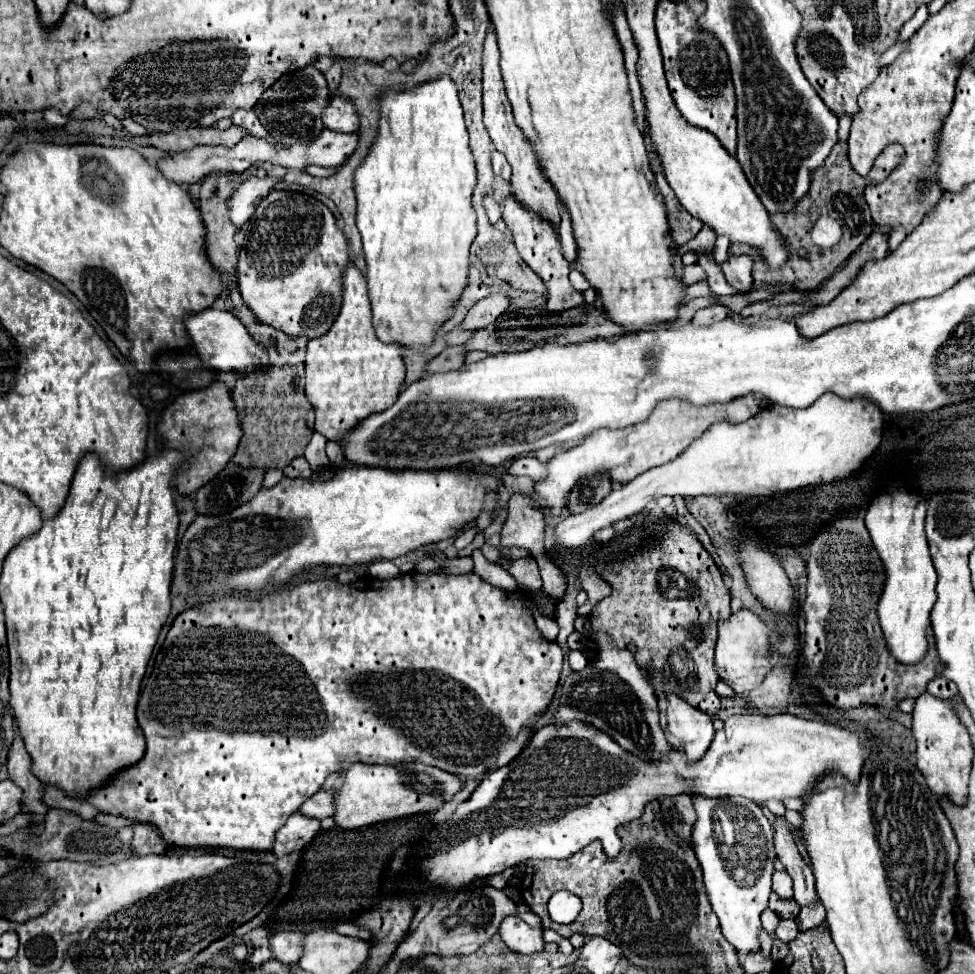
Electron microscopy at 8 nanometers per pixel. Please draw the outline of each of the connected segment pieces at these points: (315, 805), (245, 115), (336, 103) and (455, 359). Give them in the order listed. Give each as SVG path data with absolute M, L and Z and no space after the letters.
M320 789L310 799L306 799L298 811L306 817L312 817L312 819L330 817L332 815L332 791L322 791Z
M236 109L234 115L232 115L232 123L238 125L238 127L242 127L242 129L246 129L248 133L252 133L252 135L256 135L256 137L264 137L264 139L270 141L270 143L274 143L274 145L281 145L270 135L270 133L268 133L268 131L264 131L264 127L262 127L260 121L256 119L254 111Z
M340 95L332 97L328 107L322 111L322 123L330 131L342 131L342 133L356 133L358 119L356 111L352 111L352 103L344 103Z
M452 347L452 349L442 351L438 357L430 359L426 363L426 375L430 375L430 373L444 373L444 371L452 371L456 367L462 367L464 355L466 355L466 351L462 347Z

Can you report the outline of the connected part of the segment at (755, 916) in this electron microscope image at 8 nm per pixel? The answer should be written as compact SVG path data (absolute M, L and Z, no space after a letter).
M692 795L692 803L696 811L692 845L722 933L740 953L756 951L760 947L758 931L762 929L760 913L768 907L768 897L772 893L770 877L776 857L772 825L754 801L736 803L728 797L708 799L704 795Z

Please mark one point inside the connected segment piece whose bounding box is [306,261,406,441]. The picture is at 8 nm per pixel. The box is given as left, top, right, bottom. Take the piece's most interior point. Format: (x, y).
(349, 372)

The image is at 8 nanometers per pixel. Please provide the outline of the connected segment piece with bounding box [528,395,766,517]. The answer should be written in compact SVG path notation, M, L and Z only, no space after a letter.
M746 395L744 399L732 399L732 403L722 403L722 405L712 405L712 407L692 407L690 403L676 403L676 401L664 401L658 403L656 409L648 419L642 423L636 423L632 427L622 427L622 429L600 429L586 439L582 439L576 447L558 451L550 461L544 463L546 477L540 481L534 481L534 495L538 495L544 505L534 497L528 495L528 499L534 503L536 509L542 513L550 513L558 517L564 507L566 507L566 497L570 491L576 487L578 481L588 479L590 475L602 475L600 469L604 469L610 475L612 483L628 483L642 471L648 471L656 465L672 461L688 443L694 439L702 437L704 431L708 431L710 425L728 421L728 423L740 423L756 415L756 411L764 409L766 403L760 399L760 395Z

